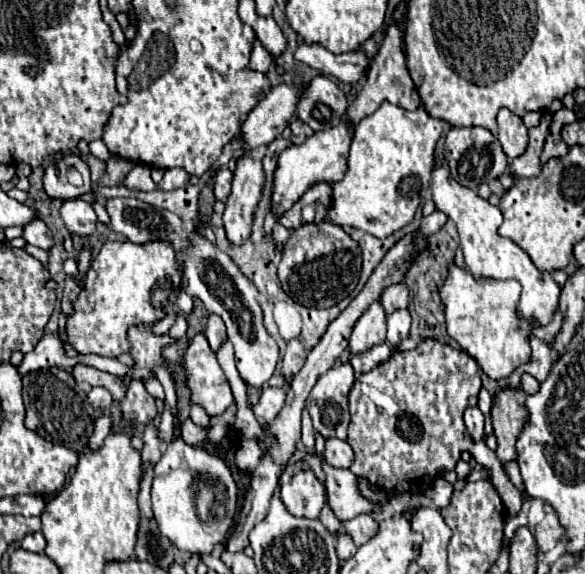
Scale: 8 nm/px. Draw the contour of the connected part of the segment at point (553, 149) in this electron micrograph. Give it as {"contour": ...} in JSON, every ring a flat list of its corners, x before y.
{"contour":[[555,122,555,124,551,126,551,132,549,132,547,140,545,140,545,148,543,148,543,154,541,154,541,162,543,162,543,164,545,164,547,160,551,160,551,158,565,156,569,150,569,146,563,142,559,130,561,130,561,124]]}

